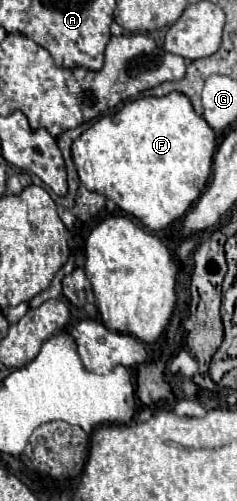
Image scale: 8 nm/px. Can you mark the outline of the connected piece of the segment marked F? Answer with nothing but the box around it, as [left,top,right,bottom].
[71,93,215,231]

